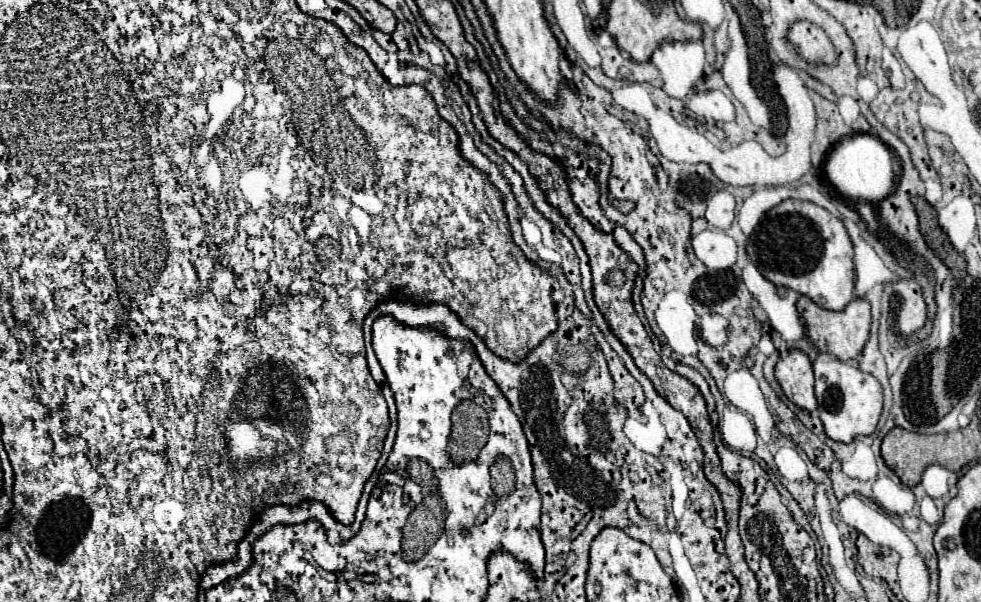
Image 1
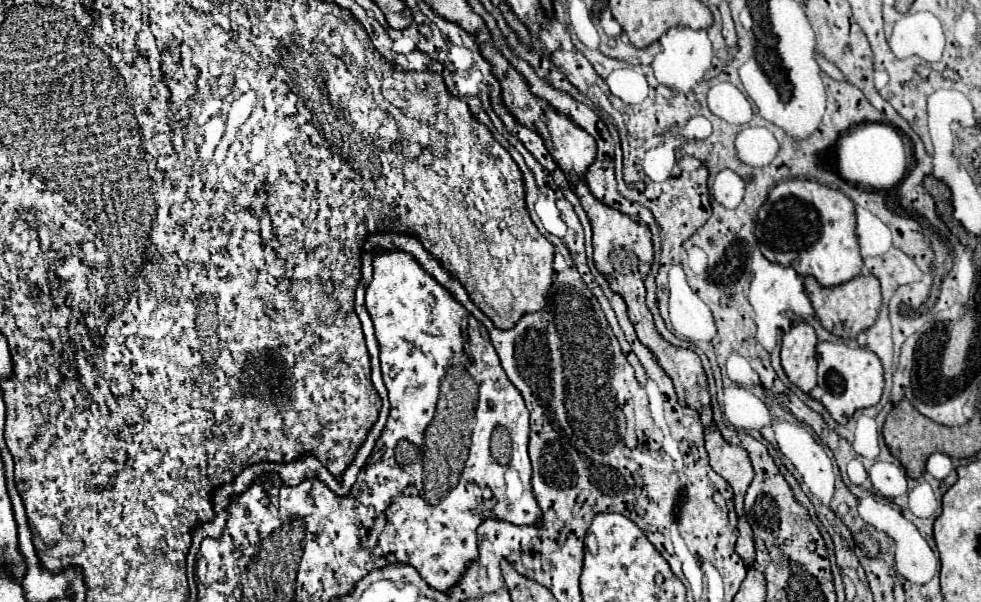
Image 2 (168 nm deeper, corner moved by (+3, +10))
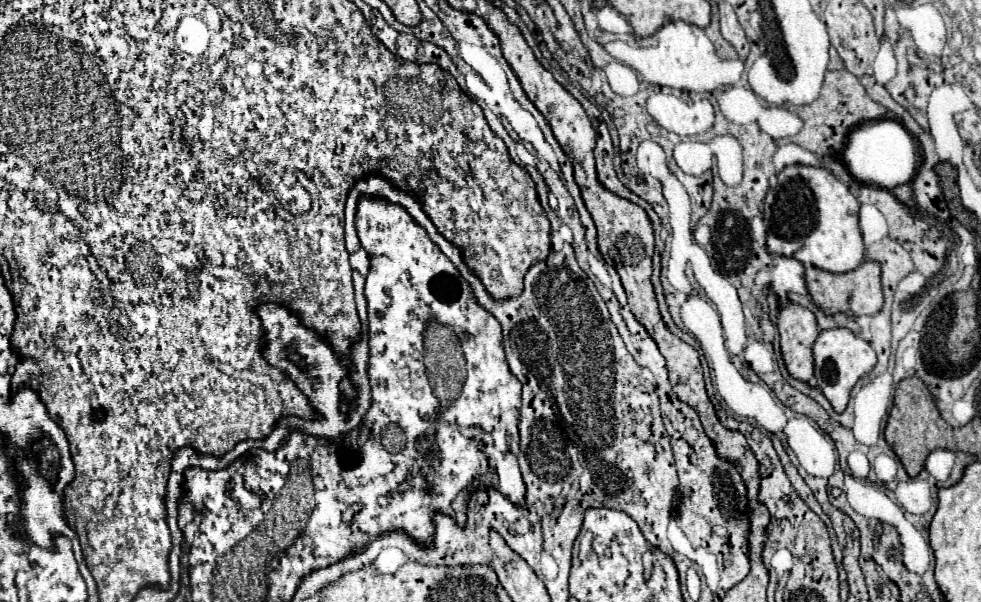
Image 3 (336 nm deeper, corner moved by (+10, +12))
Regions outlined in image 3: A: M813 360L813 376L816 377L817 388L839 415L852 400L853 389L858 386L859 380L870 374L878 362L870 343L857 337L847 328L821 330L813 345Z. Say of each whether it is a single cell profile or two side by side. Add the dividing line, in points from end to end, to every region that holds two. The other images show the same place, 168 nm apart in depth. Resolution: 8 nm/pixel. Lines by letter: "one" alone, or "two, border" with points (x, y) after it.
A: one

